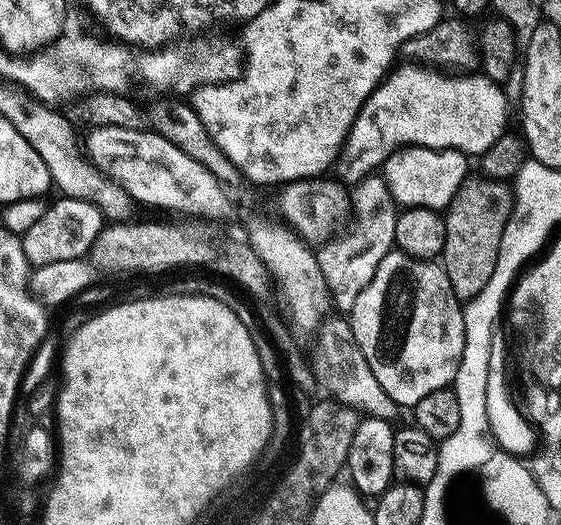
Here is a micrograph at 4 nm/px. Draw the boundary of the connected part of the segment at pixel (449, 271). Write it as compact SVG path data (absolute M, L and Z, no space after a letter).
M469 177L454 193L443 212L446 245L442 266L457 299L467 301L486 289L486 281L494 274L494 265L502 245L502 233L512 212L514 191L507 182L491 177Z

